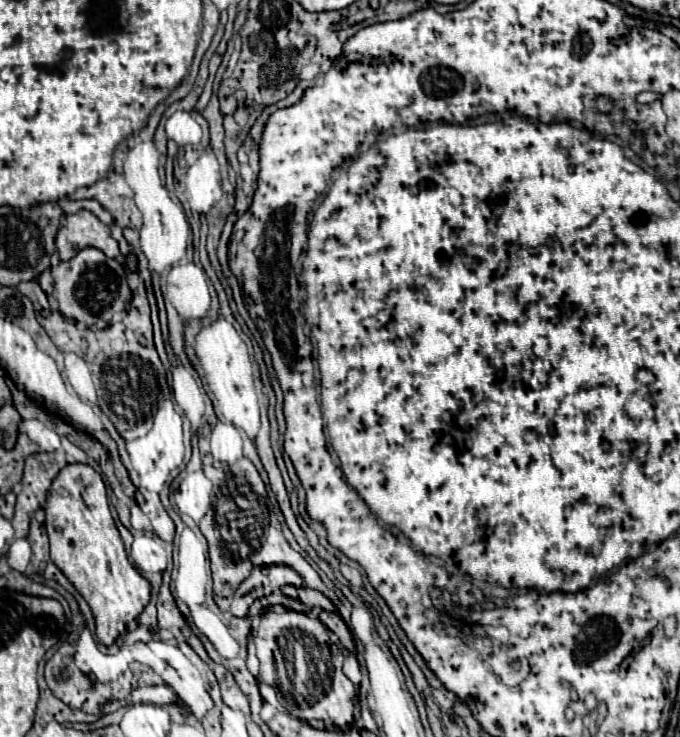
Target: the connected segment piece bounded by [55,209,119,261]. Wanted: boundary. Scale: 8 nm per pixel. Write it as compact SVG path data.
M81 209L75 215L67 215L67 223L57 233L55 245L61 261L69 261L73 255L77 255L77 251L85 247L101 249L109 257L119 255L119 245L111 237L109 227L103 225L93 213L85 209Z

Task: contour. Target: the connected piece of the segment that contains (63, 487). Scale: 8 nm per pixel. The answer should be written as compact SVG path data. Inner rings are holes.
M67 465L55 477L45 505L45 529L51 543L51 561L89 603L95 617L99 643L113 645L125 633L127 623L137 619L151 599L151 583L129 563L121 535L109 511L101 475L89 465Z

